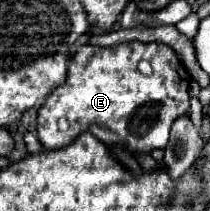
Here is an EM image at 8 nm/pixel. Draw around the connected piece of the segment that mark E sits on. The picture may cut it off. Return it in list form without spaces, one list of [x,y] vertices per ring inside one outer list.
[[[123,42],[115,48],[99,48],[91,44],[79,46],[71,58],[65,84],[55,88],[37,112],[37,138],[45,150],[63,148],[81,132],[91,132],[107,146],[121,144],[121,148],[131,154],[145,154],[155,148],[165,148],[169,142],[171,124],[189,110],[189,82],[189,72],[181,64],[175,50],[161,42]]]

